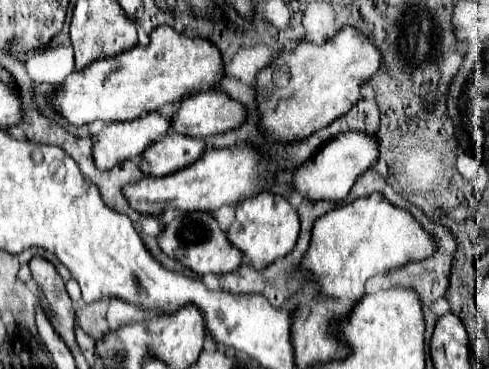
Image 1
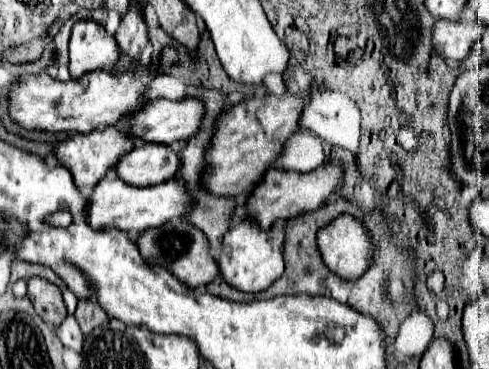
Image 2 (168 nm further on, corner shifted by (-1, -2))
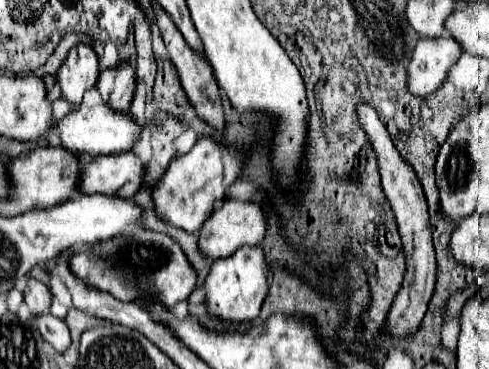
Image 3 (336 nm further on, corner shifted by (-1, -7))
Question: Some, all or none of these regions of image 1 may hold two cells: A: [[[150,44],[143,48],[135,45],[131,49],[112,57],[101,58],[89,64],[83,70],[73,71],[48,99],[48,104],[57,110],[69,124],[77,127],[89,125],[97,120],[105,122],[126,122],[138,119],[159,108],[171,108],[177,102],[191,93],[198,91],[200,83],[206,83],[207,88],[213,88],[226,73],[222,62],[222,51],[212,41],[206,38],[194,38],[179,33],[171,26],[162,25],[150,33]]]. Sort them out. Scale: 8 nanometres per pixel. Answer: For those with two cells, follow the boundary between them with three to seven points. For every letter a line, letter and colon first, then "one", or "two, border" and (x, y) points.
A: one

